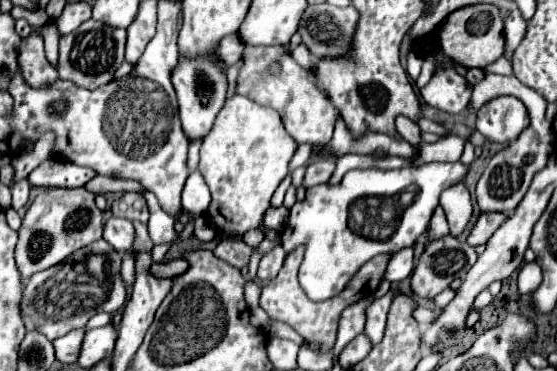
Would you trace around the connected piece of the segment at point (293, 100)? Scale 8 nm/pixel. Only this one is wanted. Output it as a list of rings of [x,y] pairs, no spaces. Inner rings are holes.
[[[246,46],[244,48],[244,66],[238,76],[238,92],[256,100],[256,104],[260,106],[274,108],[280,114],[286,132],[296,140],[296,144],[320,146],[320,144],[330,142],[332,130],[336,124],[336,108],[324,96],[324,92],[318,90],[312,80],[308,80],[308,72],[302,66],[298,66],[290,54],[284,54],[282,46],[278,48],[276,46],[270,46],[270,48]],[[274,60],[280,60],[282,68],[276,76],[270,76],[266,68]]]

